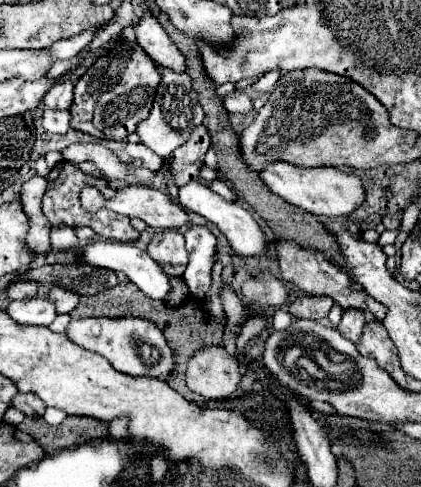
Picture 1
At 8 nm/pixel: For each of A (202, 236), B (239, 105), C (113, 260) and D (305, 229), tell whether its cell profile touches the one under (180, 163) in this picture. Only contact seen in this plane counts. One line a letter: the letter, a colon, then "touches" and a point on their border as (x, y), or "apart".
A: apart
B: apart
C: apart
D: touches (208, 134)

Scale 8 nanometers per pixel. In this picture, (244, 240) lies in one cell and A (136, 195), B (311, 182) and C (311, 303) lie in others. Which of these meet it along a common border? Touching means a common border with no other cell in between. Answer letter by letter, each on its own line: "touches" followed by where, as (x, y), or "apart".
A: touches (181, 205)
B: apart
C: apart

